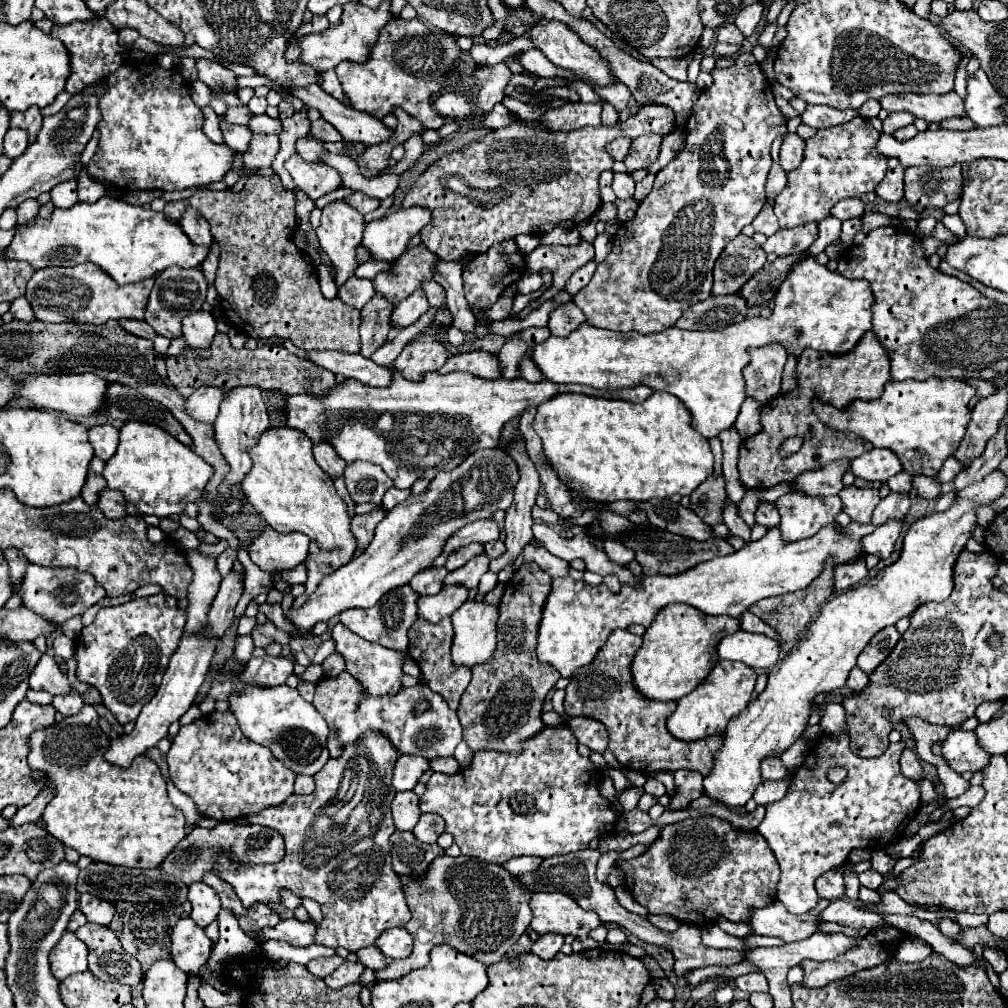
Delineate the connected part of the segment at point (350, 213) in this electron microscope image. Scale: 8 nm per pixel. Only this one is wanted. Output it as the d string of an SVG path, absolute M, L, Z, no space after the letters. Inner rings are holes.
M332 202L332 204L324 206L324 210L322 210L322 224L316 230L316 234L318 234L320 248L328 254L328 258L336 270L336 288L340 288L350 276L354 276L354 272L358 268L356 250L362 244L364 226L366 226L364 216L360 212L356 212L352 206L348 206L346 202Z

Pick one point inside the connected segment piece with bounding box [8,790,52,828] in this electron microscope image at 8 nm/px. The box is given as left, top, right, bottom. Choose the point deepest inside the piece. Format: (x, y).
(31, 813)

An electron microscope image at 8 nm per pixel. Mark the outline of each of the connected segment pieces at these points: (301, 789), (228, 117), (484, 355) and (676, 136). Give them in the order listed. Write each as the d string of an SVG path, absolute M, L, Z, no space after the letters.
M304 774L296 776L296 782L294 782L294 792L296 794L308 794L312 788L314 788L314 778L312 776L304 776Z
M228 108L228 110L222 114L222 120L224 120L226 124L248 124L248 114L250 114L248 108L244 108L244 110Z
M480 350L454 354L438 370L438 374L450 374L450 372L468 372L478 378L500 378L498 356L490 352L480 352Z
M676 130L672 134L668 134L664 140L662 140L662 146L660 146L660 154L656 158L656 162L648 168L650 174L658 174L658 170L662 170L672 158L674 154L678 154L684 146L684 130Z

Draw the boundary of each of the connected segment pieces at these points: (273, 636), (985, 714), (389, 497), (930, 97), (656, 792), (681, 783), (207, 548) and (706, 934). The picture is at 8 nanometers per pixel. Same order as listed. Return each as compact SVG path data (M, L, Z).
M269 620L264 624L255 627L251 633L255 647L265 648L269 643L276 641L283 647L282 656L290 658L294 662L294 673L298 676L302 676L304 668L300 665L296 659L295 654L289 647L290 635L278 630L276 626Z
M1001 701L984 702L976 709L975 716L980 723L987 722L988 720L992 719L993 715L1000 708L1001 704Z
M390 488L386 494L384 494L384 500L382 500L382 506L384 510L392 510L394 506L398 506L400 502L404 502L406 498L410 496L410 490L398 490L398 488Z
M956 92L944 96L934 94L890 94L880 98L882 108L888 112L910 112L926 122L942 122L946 118L966 118L964 100Z
M648 778L648 782L644 784L644 792L648 792L648 794L652 794L652 796L656 796L656 798L660 798L662 794L666 794L666 788L664 788L664 784L662 782L658 782L656 778Z
M676 770L674 772L674 780L676 780L676 788L678 794L674 798L670 798L670 808L678 810L684 808L688 802L692 802L694 798L702 796L702 774L694 772L694 770Z
M221 539L221 541L216 544L209 544L202 542L199 548L204 556L216 558L222 552L224 552L224 550L226 550L228 547L229 547L228 541Z
M716 924L702 928L702 942L710 948L736 948L746 950L746 938L730 936L724 930L720 930Z

